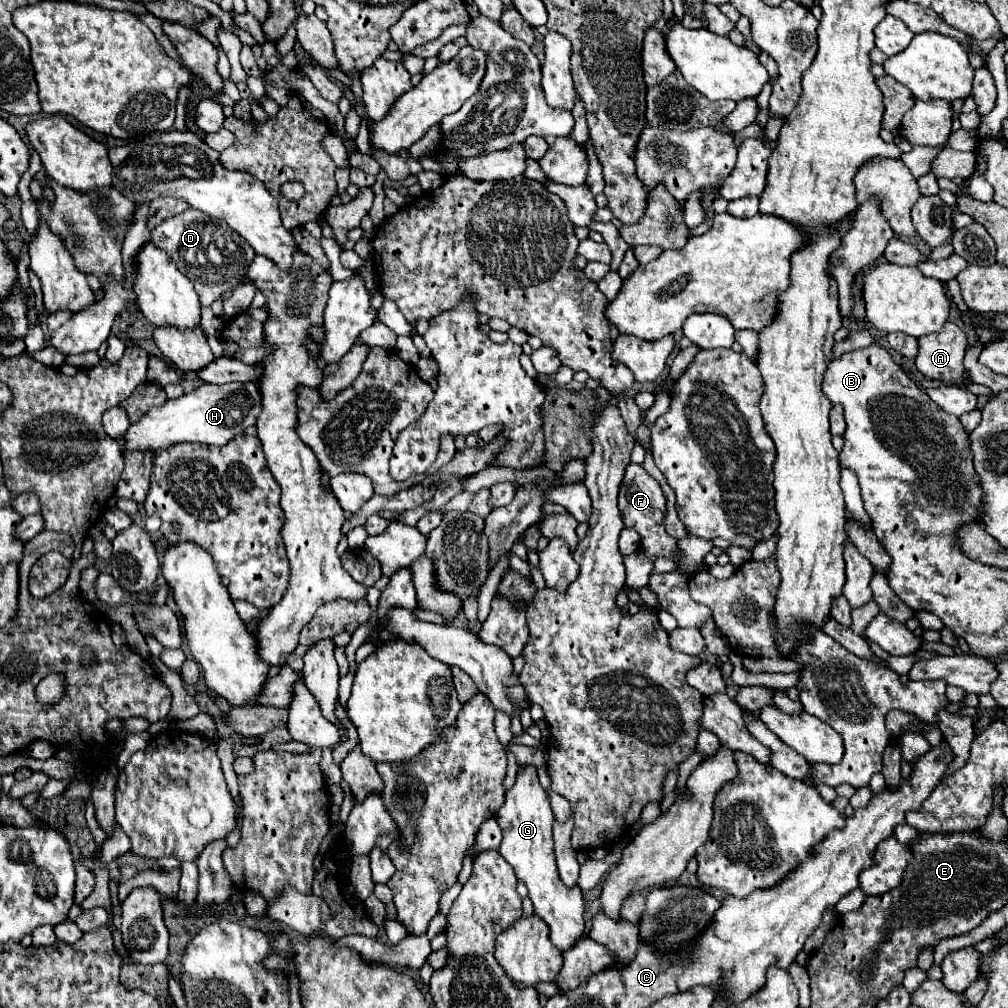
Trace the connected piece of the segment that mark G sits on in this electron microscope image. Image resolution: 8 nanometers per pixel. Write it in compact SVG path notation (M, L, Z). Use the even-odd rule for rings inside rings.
M518 765L516 783L506 791L506 801L496 813L496 821L502 829L500 853L514 867L516 877L526 883L534 911L550 927L550 939L560 951L574 947L576 939L584 931L584 901L580 887L568 889L558 877L554 847L552 847L552 825L554 813L550 807L550 797L538 781L534 765Z

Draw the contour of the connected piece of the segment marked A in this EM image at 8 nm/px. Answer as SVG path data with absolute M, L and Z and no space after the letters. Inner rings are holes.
M946 323L940 333L932 333L918 339L916 367L928 379L958 381L966 373L962 365L966 347L966 333L958 325Z

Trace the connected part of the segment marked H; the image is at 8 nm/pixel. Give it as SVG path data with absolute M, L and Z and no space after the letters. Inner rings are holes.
M204 383L198 389L182 395L178 399L166 401L162 407L150 409L138 423L130 425L124 439L124 449L128 451L156 451L180 441L204 443L204 445L220 445L224 447L234 435L242 435L244 429L256 425L258 413L262 411L262 393L258 383L226 383L226 385L210 385Z

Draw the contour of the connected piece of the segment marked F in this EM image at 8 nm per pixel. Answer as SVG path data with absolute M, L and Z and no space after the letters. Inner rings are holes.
M630 463L626 467L626 475L622 479L622 485L620 485L620 495L618 495L618 509L622 513L622 521L624 521L624 527L630 527L634 529L638 535L640 535L640 547L644 551L644 555L654 561L658 557L666 557L670 559L674 565L676 565L676 571L680 573L686 573L686 575L694 575L694 573L700 573L706 569L706 565L698 565L692 573L688 571L682 571L680 565L678 565L678 559L682 557L680 549L678 549L678 539L674 539L672 535L666 533L664 529L664 517L666 517L666 495L662 491L662 487L658 485L658 481L648 475L648 471L638 465L638 463Z

